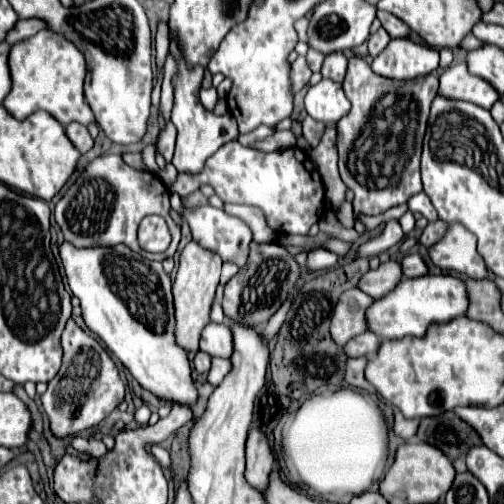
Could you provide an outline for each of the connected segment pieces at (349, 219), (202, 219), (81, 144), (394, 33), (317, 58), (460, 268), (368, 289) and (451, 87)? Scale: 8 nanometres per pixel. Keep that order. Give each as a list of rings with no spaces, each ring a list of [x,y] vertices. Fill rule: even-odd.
[[[350,202],[342,204],[342,208],[338,210],[338,220],[344,228],[354,228],[354,210],[352,210]]]
[[[172,196],[172,208],[178,212],[178,214],[184,214],[188,224],[190,224],[190,230],[192,230],[192,238],[196,242],[200,242],[204,248],[210,248],[212,252],[220,254],[224,262],[232,262],[240,268],[244,268],[248,264],[248,254],[250,254],[250,244],[254,240],[252,236],[252,230],[246,222],[242,222],[240,218],[234,218],[234,216],[228,216],[224,210],[218,210],[214,206],[200,206],[200,208],[194,208],[194,210],[188,210],[180,204],[180,198],[178,196]]]
[[[72,122],[70,126],[66,126],[66,136],[78,148],[80,154],[86,154],[94,146],[94,138],[90,136],[88,128],[82,126],[82,124],[78,124],[78,122]]]
[[[378,12],[378,18],[382,22],[382,26],[386,28],[386,32],[392,38],[408,38],[410,36],[410,26],[406,22],[402,22],[400,18],[396,18],[390,12]]]
[[[310,48],[308,54],[306,54],[306,60],[308,60],[308,66],[312,68],[312,72],[320,72],[320,66],[322,66],[322,62],[324,62],[324,56],[322,56],[320,50]]]
[[[448,226],[448,234],[430,248],[430,258],[442,270],[454,270],[474,280],[486,278],[486,264],[476,252],[476,238],[464,226]]]
[[[388,260],[380,264],[376,270],[368,270],[360,280],[360,290],[370,294],[372,298],[384,298],[402,282],[402,266],[396,260]]]
[[[452,64],[440,74],[438,94],[452,100],[466,100],[486,110],[500,98],[490,82],[468,74],[466,64]]]

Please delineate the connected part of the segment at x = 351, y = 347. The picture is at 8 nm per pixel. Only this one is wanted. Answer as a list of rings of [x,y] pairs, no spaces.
[[[364,332],[362,336],[356,336],[352,338],[344,350],[350,358],[356,358],[356,356],[368,356],[372,358],[374,354],[378,354],[378,348],[380,348],[380,338],[374,334],[374,332]]]

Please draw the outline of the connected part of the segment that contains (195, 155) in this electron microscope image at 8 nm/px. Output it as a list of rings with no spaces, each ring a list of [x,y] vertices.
[[[170,36],[170,52],[176,56],[178,64],[180,64],[180,72],[174,80],[174,110],[172,110],[172,122],[178,130],[178,142],[176,142],[176,152],[174,152],[174,158],[172,158],[172,164],[176,166],[178,172],[190,172],[190,174],[198,174],[208,156],[212,156],[222,144],[234,140],[238,136],[238,128],[236,128],[236,122],[230,114],[226,116],[216,116],[212,112],[208,112],[200,100],[198,100],[198,90],[200,90],[200,82],[202,82],[202,74],[204,70],[202,68],[186,68],[182,56],[180,56],[180,50],[176,46],[176,42],[172,40]]]

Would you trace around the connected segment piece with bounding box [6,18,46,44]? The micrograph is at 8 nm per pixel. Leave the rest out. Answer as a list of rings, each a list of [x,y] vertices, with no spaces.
[[[26,18],[26,20],[18,20],[18,26],[14,26],[14,30],[10,30],[10,34],[6,36],[6,42],[10,42],[10,44],[22,42],[22,40],[34,36],[36,32],[44,30],[44,28],[46,28],[46,22],[40,20],[40,18]]]

